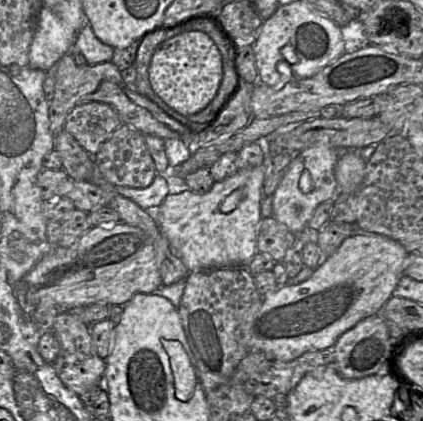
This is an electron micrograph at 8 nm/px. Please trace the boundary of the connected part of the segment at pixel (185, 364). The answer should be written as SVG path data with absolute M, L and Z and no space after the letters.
M163 339L161 343L169 356L175 396L180 401L188 401L192 397L196 384L192 363L179 341Z

